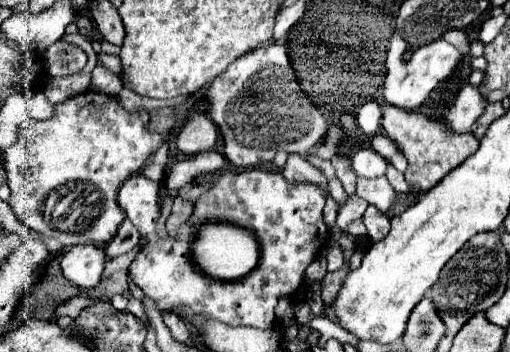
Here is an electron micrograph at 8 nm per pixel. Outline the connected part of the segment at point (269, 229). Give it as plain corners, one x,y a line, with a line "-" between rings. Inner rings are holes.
258,168
242,170
242,172
224,172
216,178
216,182
196,198
194,210
190,218
180,226
178,234
172,236
170,232
162,238
158,236
158,222
160,222
160,182
146,178
144,174
130,176
120,192
118,192
118,204
126,218
138,228
138,232
144,238
144,244
140,252
136,254
132,266
130,266
130,278
136,286
142,288
144,296
152,298
156,308
160,312
176,312
180,318
184,318
190,324
190,318
194,314
202,314
210,320
224,322
232,328
238,326
252,326
260,330
268,330
276,326
276,306
280,298
294,298
300,288
304,286
304,270
318,258
322,248
326,246
328,226
322,216
324,208
324,192
318,186
312,184
290,184
286,178
282,178
280,172
264,172
-
206,222
230,222
234,226
250,230
258,244
260,244
260,260
258,266
246,274
240,280
214,280
212,276
204,274
192,260
192,242
198,232
198,228

